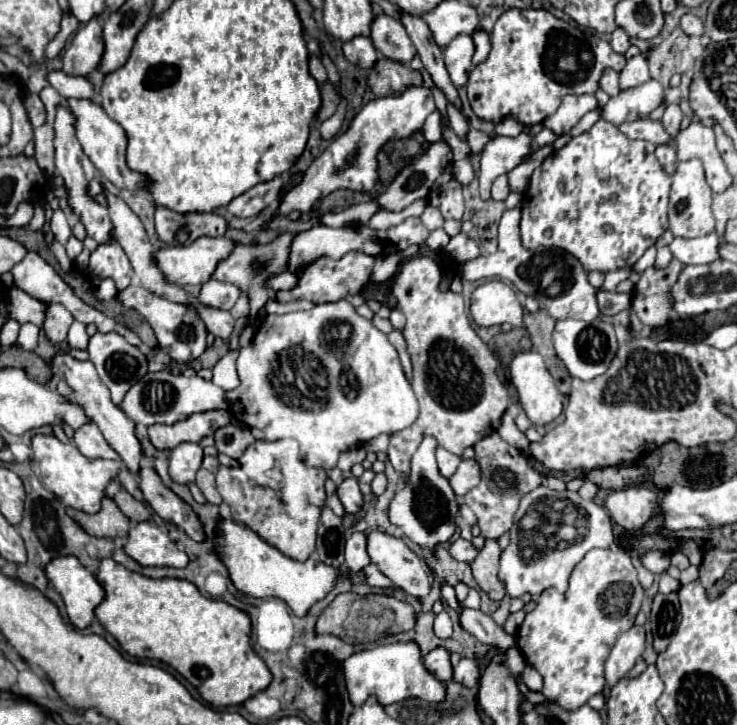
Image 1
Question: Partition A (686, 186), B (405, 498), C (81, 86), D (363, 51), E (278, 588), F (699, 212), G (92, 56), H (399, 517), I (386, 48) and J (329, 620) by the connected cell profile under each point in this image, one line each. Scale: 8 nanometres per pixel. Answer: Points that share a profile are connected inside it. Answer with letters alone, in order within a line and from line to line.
A F
B H
C
D
E
G
I
J

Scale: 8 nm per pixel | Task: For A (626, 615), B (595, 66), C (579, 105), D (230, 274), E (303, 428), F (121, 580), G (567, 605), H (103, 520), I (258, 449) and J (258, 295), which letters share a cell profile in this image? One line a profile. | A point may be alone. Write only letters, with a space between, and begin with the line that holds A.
A G
B
C
D J
E
F
H
I

